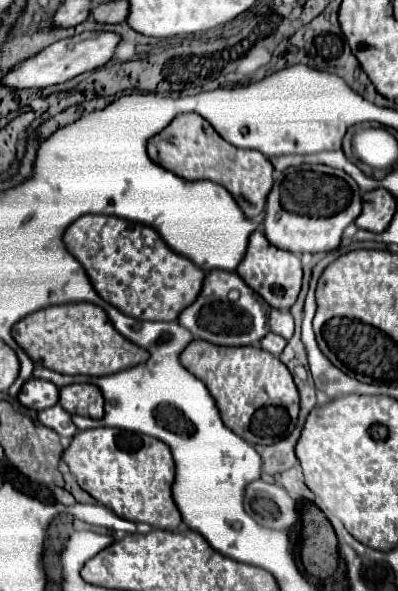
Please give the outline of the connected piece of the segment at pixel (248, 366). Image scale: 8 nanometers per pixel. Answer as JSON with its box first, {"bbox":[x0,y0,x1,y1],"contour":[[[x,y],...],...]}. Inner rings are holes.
{"bbox":[181,339,299,445],"contour":[[[193,339],[181,353],[181,363],[207,385],[223,423],[247,443],[273,445],[293,433],[299,415],[299,393],[293,375],[279,357],[259,347],[217,347]]]}

